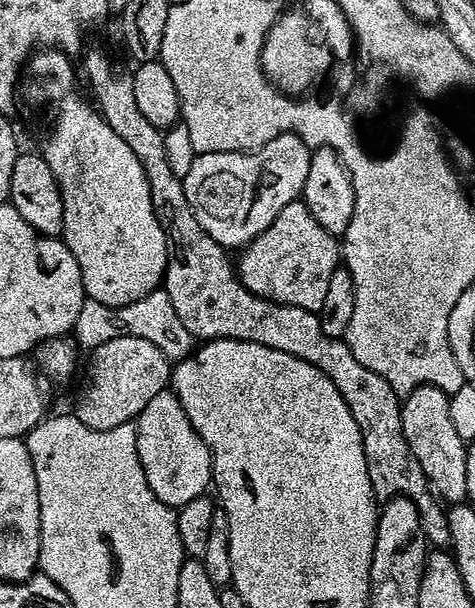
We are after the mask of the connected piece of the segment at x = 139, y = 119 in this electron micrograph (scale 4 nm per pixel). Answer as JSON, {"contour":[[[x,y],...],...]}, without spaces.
{"contour":[[[89,48],[82,53],[84,70],[82,68],[81,72],[91,83],[90,95],[104,122],[111,127],[113,134],[129,145],[137,162],[141,162],[141,170],[145,170],[149,198],[167,239],[167,265],[161,286],[169,294],[169,302],[173,302],[173,310],[177,310],[181,326],[185,326],[185,330],[189,330],[189,334],[199,342],[257,342],[273,350],[285,350],[285,354],[293,354],[293,358],[301,358],[317,366],[317,370],[325,373],[329,382],[337,386],[341,398],[345,398],[345,406],[349,406],[349,414],[353,414],[353,422],[357,422],[357,430],[361,430],[365,466],[369,470],[369,482],[376,501],[386,502],[394,496],[409,497],[421,514],[421,526],[428,541],[435,546],[450,545],[447,513],[427,483],[421,462],[413,458],[413,450],[409,450],[409,442],[405,442],[405,430],[401,430],[401,398],[393,386],[389,386],[381,374],[369,370],[369,366],[361,366],[361,362],[353,358],[353,350],[349,350],[346,339],[334,340],[327,336],[316,313],[301,306],[266,300],[264,296],[250,292],[239,281],[236,265],[232,257],[231,260],[227,257],[230,256],[228,249],[215,242],[197,222],[186,201],[183,181],[173,174],[165,158],[163,132],[141,115],[141,109],[133,98],[130,79],[126,75],[115,76],[110,58],[99,48]]]}

